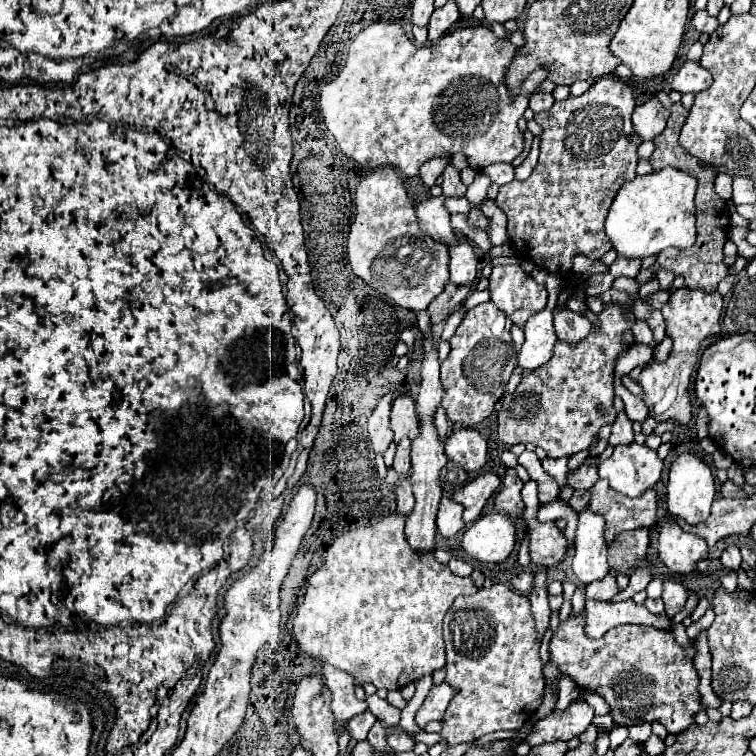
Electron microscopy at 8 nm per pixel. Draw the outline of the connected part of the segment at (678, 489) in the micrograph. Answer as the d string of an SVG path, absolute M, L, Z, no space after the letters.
M681 454L671 464L671 472L669 472L669 482L667 482L669 514L683 518L689 524L699 524L709 516L713 498L715 498L715 480L713 480L711 468L693 454Z

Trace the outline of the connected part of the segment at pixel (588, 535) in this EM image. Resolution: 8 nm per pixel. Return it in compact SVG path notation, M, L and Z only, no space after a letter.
M583 508L577 512L577 536L573 572L585 584L591 584L609 572L607 542L605 542L605 518L601 514Z

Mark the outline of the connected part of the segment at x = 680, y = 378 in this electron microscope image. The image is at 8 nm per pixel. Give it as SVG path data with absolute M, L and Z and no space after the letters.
M679 288L671 294L669 302L661 308L667 324L667 336L673 340L673 348L667 360L652 361L643 368L641 376L637 378L637 384L643 388L641 400L649 408L649 416L653 416L659 422L673 420L679 426L689 426L691 422L691 398L689 398L689 384L691 374L697 364L697 356L701 350L701 342L707 338L713 338L721 330L721 294L705 294L703 290L689 290Z

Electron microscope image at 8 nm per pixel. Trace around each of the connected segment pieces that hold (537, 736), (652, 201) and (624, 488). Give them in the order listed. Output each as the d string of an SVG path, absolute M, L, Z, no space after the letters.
M573 702L565 712L553 712L551 716L535 722L531 734L525 738L529 746L539 746L553 740L571 740L585 732L595 712L587 702Z
M665 166L661 172L635 176L617 192L605 220L605 232L617 250L627 258L647 258L665 248L689 248L695 242L695 210L693 198L697 178L677 168Z
M633 442L629 446L615 446L613 454L597 470L599 478L609 480L613 490L637 498L659 482L663 462L655 450Z

